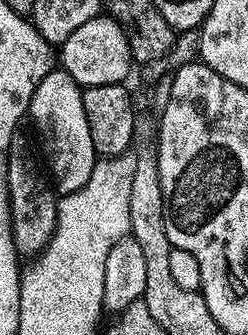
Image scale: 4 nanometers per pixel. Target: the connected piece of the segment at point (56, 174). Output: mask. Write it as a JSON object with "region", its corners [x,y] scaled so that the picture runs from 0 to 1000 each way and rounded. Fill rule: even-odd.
{"region":[[[214,209],[185,221],[185,233],[169,233],[169,245],[153,245],[121,293],[109,355],[129,358],[161,403],[157,451],[169,466],[177,451],[190,510],[242,585],[278,585],[298,567],[331,567],[331,555],[363,543],[363,519],[379,519],[395,475],[379,424],[363,415],[363,364],[347,364],[347,316],[331,316],[335,290],[323,254],[274,221],[250,209]]]}

